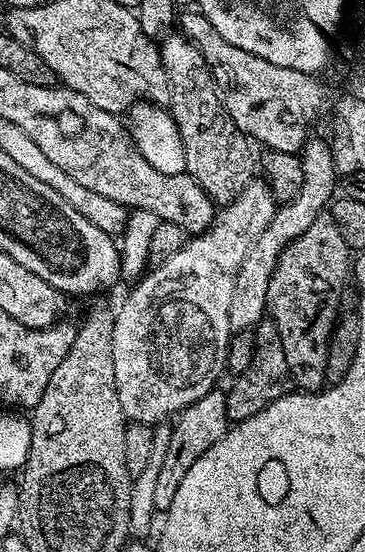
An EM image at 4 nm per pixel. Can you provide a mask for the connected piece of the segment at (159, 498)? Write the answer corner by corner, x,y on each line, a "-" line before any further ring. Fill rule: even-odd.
219,388
210,390
208,394
201,396
201,400
185,407
177,419
179,420
174,422
171,429
169,448
165,448
165,460
161,460
161,472
157,472
157,488
153,495
153,504
159,512
167,511
169,504
173,504
173,496
177,496
177,484
181,484
185,472
193,468
193,460
209,452
209,448
213,448
213,444
217,444
217,440
225,436
229,428
226,393

